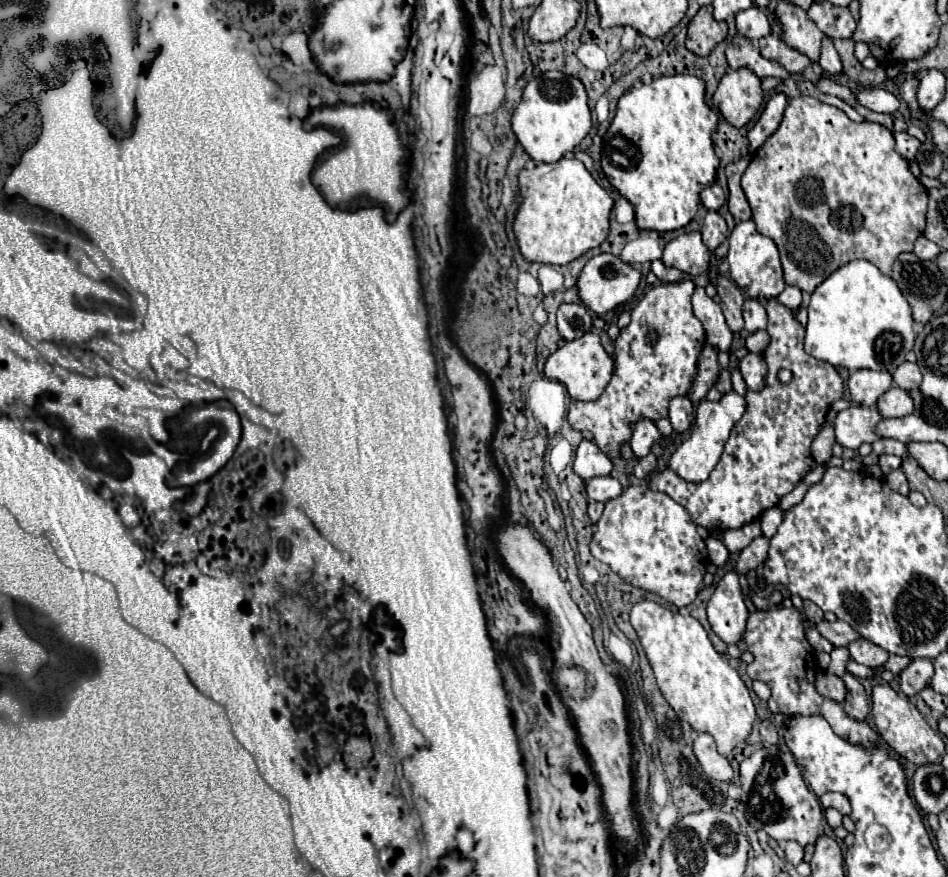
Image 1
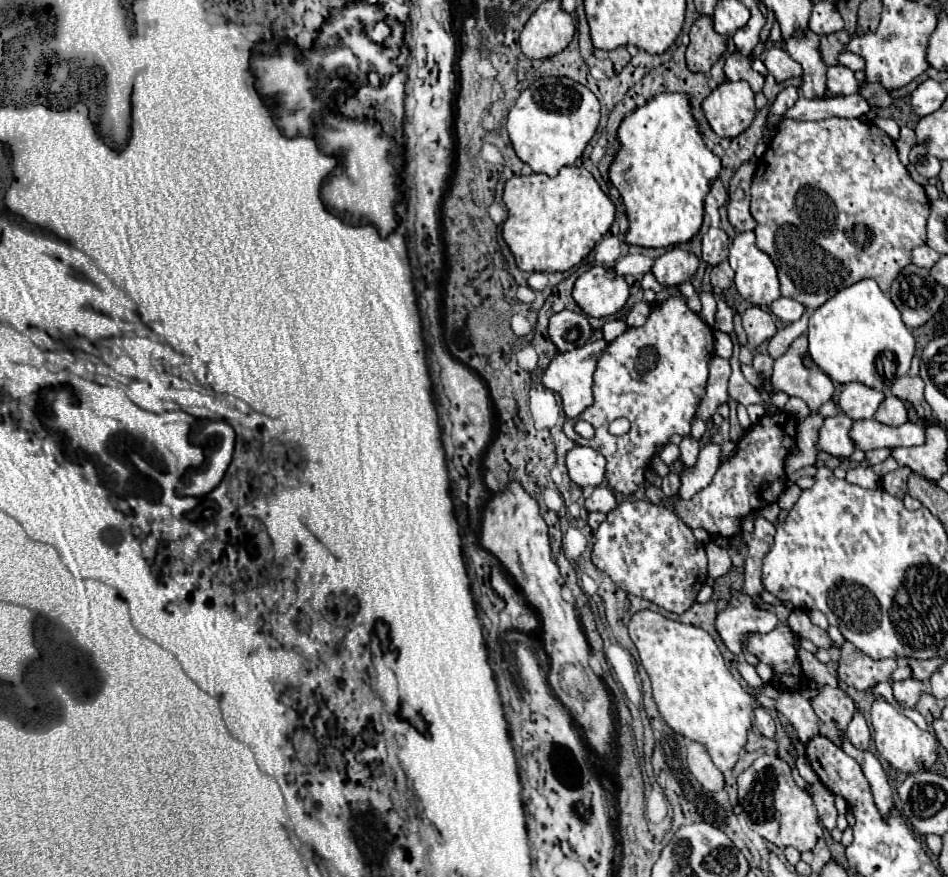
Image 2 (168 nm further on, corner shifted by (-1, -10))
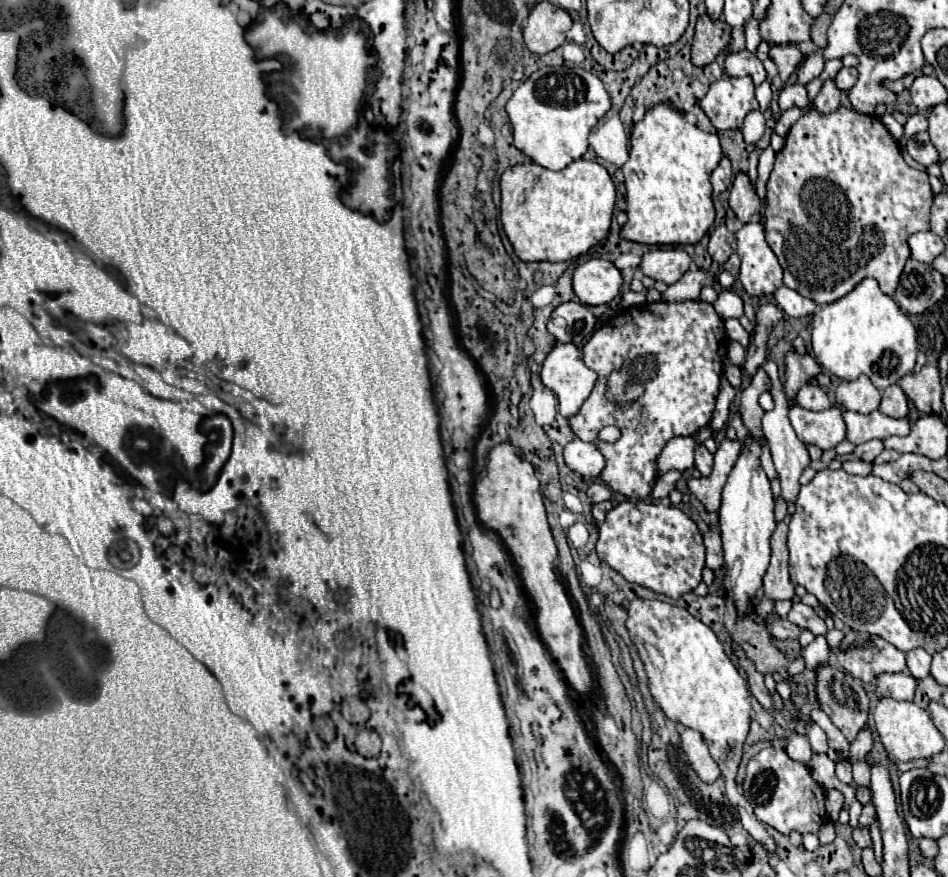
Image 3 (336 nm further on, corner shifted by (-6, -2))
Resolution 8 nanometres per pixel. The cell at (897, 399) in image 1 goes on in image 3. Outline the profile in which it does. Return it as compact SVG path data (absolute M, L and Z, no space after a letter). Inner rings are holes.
M890 385L884 391L880 411L888 417L894 417L894 419L902 419L908 415L908 397L904 395L904 391L898 385Z

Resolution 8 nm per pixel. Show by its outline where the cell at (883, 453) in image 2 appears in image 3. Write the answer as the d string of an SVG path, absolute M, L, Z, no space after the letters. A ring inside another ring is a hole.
M872 439L872 441L866 441L866 443L862 443L862 445L856 445L856 449L854 449L852 453L854 453L854 457L858 457L858 459L862 459L862 461L872 463L882 451L884 451L882 441Z

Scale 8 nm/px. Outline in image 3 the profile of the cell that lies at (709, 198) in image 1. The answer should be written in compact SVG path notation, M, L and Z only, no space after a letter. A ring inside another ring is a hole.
M722 157L718 167L712 171L710 181L712 181L714 193L722 193L724 189L730 187L730 183L732 183L732 167L730 167L730 159L728 157Z

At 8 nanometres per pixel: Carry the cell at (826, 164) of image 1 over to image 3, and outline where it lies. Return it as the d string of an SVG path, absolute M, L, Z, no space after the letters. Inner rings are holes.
M840 107L836 113L830 115L818 115L818 111L810 111L804 117L800 117L788 137L786 137L786 145L784 149L776 155L776 163L774 163L774 171L768 179L768 207L766 207L766 241L770 243L772 251L778 255L778 261L782 265L784 271L784 285L798 291L802 297L812 299L818 305L826 305L826 303L834 303L838 299L842 299L844 295L848 295L862 279L872 277L878 281L880 289L886 295L894 295L896 285L900 281L900 273L904 269L904 263L910 257L910 247L908 247L908 237L912 233L918 231L928 231L930 229L930 207L932 207L932 191L930 191L930 183L928 183L928 175L924 171L916 171L912 167L908 167L900 155L900 147L898 143L892 139L892 135L888 133L888 129L882 125L882 121L878 117L868 117L868 115L860 115L854 109L846 109Z

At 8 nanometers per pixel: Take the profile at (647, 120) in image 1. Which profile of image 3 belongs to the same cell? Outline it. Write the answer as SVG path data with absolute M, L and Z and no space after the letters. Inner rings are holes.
M668 103L648 109L644 119L632 127L630 157L622 167L628 221L620 237L644 245L698 243L716 217L710 173L720 159L722 149L716 135L688 123Z

